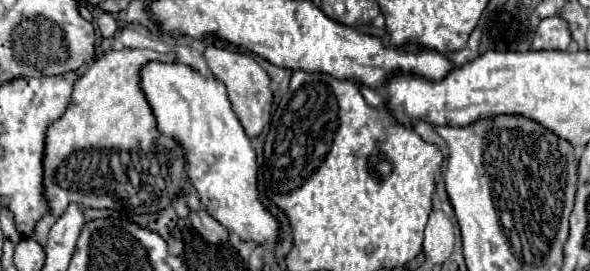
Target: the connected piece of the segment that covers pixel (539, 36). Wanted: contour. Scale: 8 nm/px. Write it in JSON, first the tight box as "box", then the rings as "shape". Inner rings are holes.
{"box":[532,16,572,50],"shape":[[[560,16],[544,18],[534,34],[532,48],[534,50],[566,50],[572,36],[568,30],[568,22]]]}

